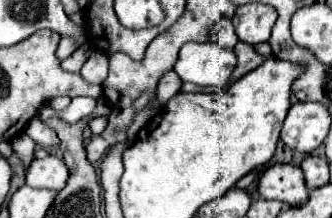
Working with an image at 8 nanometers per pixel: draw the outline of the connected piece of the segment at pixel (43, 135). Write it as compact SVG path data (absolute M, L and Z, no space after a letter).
M35 116L29 124L27 124L27 128L25 128L25 134L29 134L39 146L43 146L43 148L49 148L49 146L55 146L57 142L59 142L59 138L57 138L57 134L39 118L39 116Z

